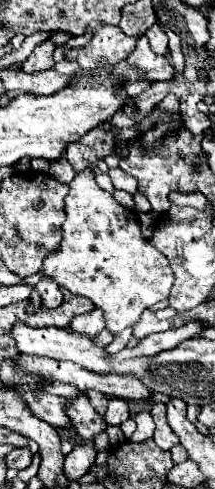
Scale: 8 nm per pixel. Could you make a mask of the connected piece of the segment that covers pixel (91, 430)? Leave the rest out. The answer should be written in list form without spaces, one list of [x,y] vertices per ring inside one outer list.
[[[81,393],[73,399],[69,399],[67,405],[67,415],[73,421],[73,427],[77,429],[77,433],[81,435],[83,441],[91,441],[93,437],[97,437],[101,431],[107,429],[107,423],[103,421],[103,417],[93,409],[93,405],[89,403],[89,399]]]

